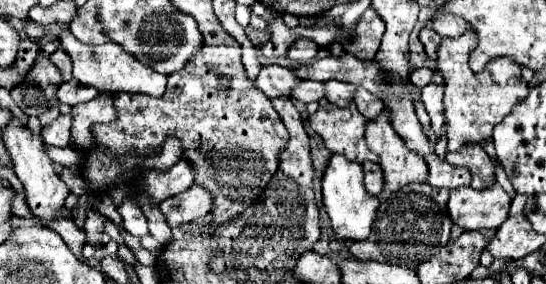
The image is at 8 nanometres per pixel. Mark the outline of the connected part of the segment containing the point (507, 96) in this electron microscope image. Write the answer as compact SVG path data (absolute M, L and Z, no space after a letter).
M469 27L459 37L443 37L437 51L437 69L445 79L445 123L447 123L447 149L459 151L465 143L481 143L491 135L493 127L513 109L513 103L529 93L529 85L521 77L521 65L509 57L491 59L481 73L469 69L469 53L477 47L477 33Z

